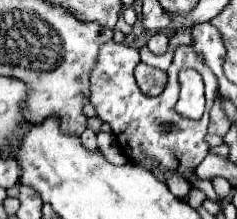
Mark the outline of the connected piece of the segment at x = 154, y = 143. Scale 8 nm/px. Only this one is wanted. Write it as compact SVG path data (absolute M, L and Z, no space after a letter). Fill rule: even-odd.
M114 40L106 42L100 52L96 66L90 74L90 102L96 108L96 118L110 124L112 134L120 146L120 150L134 162L140 162L144 158L158 158L160 166L152 170L152 174L160 180L164 180L162 172L178 172L184 178L190 176L190 172L204 160L210 146L206 144L204 136L208 130L208 112L214 104L214 98L218 94L218 82L214 72L204 64L202 56L194 52L192 46L180 46L174 54L174 62L166 71L168 82L160 96L150 98L144 96L134 80L132 68L134 68L136 48L128 48L124 44L116 44ZM182 68L194 68L202 72L204 84L206 84L206 112L200 120L192 122L178 122L178 114L174 114L174 102L178 100L178 70ZM122 124L124 138L122 138Z

